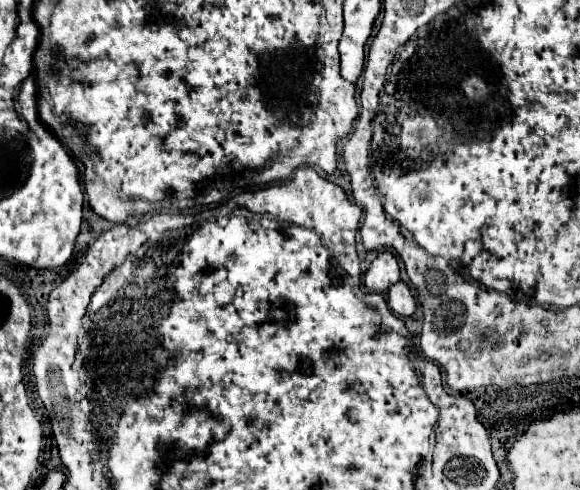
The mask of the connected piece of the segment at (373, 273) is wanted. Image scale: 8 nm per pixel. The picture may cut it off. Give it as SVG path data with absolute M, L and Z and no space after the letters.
M381 251L377 253L377 257L371 261L367 273L365 273L365 285L367 289L375 291L375 293L383 293L387 291L389 285L399 281L399 265L393 253L389 251Z

